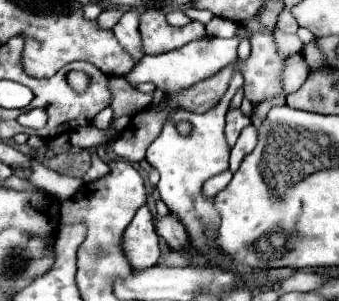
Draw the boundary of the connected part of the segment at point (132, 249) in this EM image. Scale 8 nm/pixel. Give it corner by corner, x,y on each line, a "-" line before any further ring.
144,205
124,231
124,251
134,269
148,269
158,263
160,239
152,223
152,213

